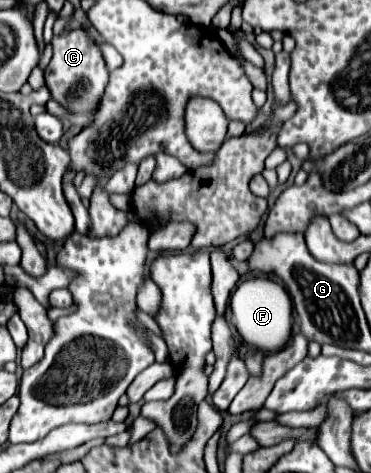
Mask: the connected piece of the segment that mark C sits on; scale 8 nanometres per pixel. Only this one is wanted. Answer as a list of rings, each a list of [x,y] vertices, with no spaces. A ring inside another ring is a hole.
[[[71,28],[65,34],[53,36],[51,44],[53,56],[45,68],[45,84],[51,92],[51,100],[59,102],[73,114],[95,114],[109,80],[101,48],[87,36],[83,28]]]

